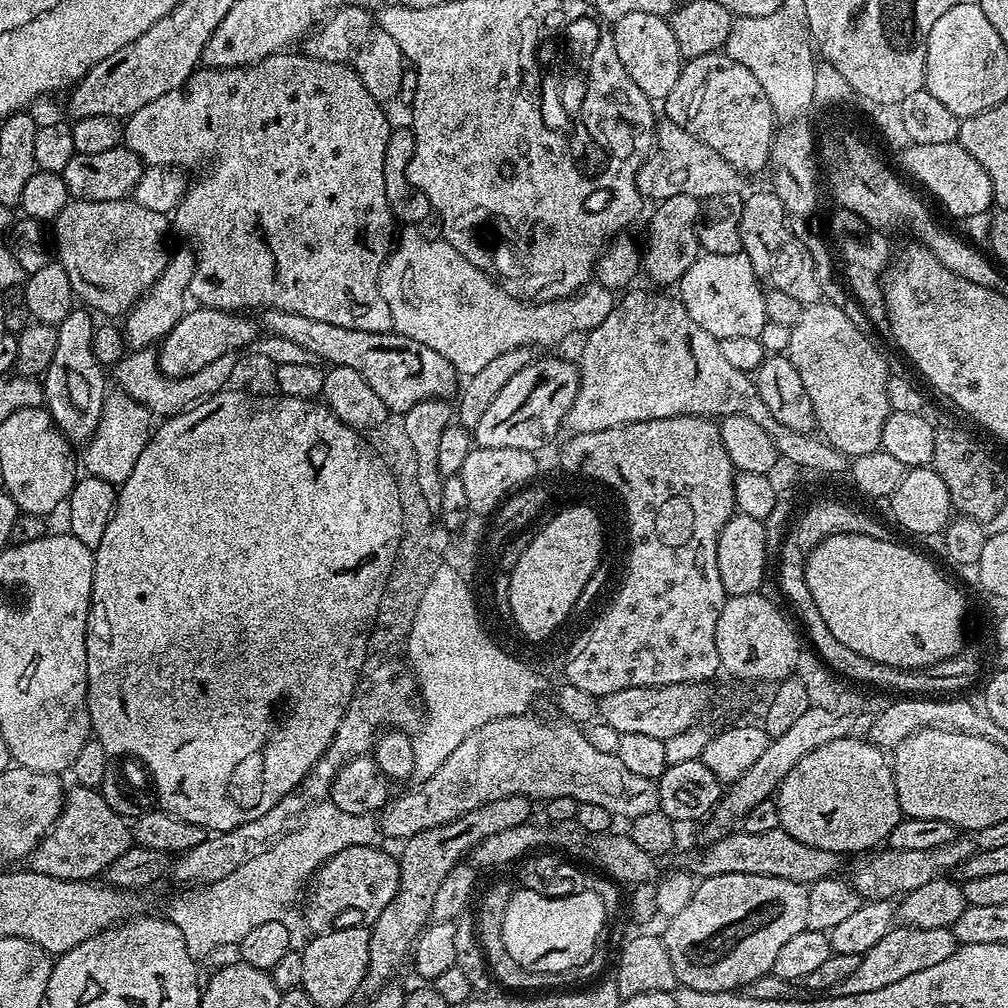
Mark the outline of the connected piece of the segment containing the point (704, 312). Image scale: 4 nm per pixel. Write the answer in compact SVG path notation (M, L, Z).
M741 250L738 254L710 254L704 252L680 276L680 292L678 298L686 306L686 314L706 330L715 340L726 338L759 338L762 326L766 326L765 289L754 274L754 266L750 266L750 258Z

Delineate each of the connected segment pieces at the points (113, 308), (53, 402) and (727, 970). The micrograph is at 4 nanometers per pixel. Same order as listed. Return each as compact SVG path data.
M131 198L114 202L94 202L93 200L69 202L62 210L62 214L56 216L54 227L56 227L56 240L60 243L58 263L66 270L66 278L70 278L75 299L85 300L80 302L97 313L100 311L104 315L101 317L123 317L162 274L166 263L164 220L166 224L165 213L146 210L146 206L138 206Z
M76 306L62 322L55 325L58 334L58 346L54 349L54 359L44 371L44 404L53 422L62 435L73 445L83 445L94 434L102 418L102 406L106 389L104 389L105 369L94 358L92 349L93 313Z
M718 874L701 879L686 910L671 917L667 921L668 929L662 932L677 985L703 992L735 992L747 989L750 982L769 975L782 946L806 928L807 897L805 885L766 874Z

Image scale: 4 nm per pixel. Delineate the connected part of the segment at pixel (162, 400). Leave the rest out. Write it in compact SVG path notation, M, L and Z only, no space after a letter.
M135 349L113 365L112 372L116 386L128 397L146 406L153 415L167 418L192 409L201 400L223 391L231 383L236 357L235 353L229 352L192 375L173 377L161 371L159 355L155 349Z

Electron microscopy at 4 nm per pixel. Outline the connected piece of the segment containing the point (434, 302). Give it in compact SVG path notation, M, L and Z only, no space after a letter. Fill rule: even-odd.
M420 236L393 247L380 271L380 289L386 306L390 306L393 329L430 346L430 350L438 350L464 378L478 374L506 350L560 344L575 332L593 332L606 322L606 314L617 302L613 289L595 282L574 296L545 304L515 300L491 276L466 262L447 240L423 240Z

